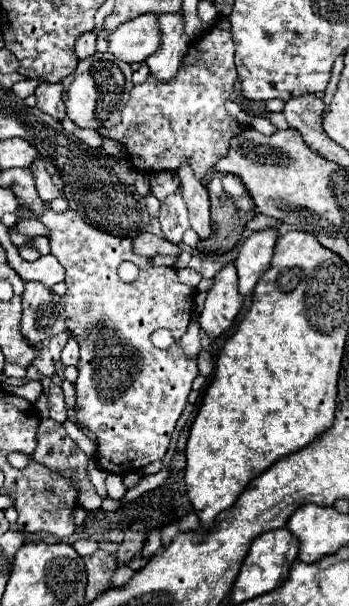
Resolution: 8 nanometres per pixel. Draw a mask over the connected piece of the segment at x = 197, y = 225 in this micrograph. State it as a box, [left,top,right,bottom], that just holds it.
[177,162,211,238]

